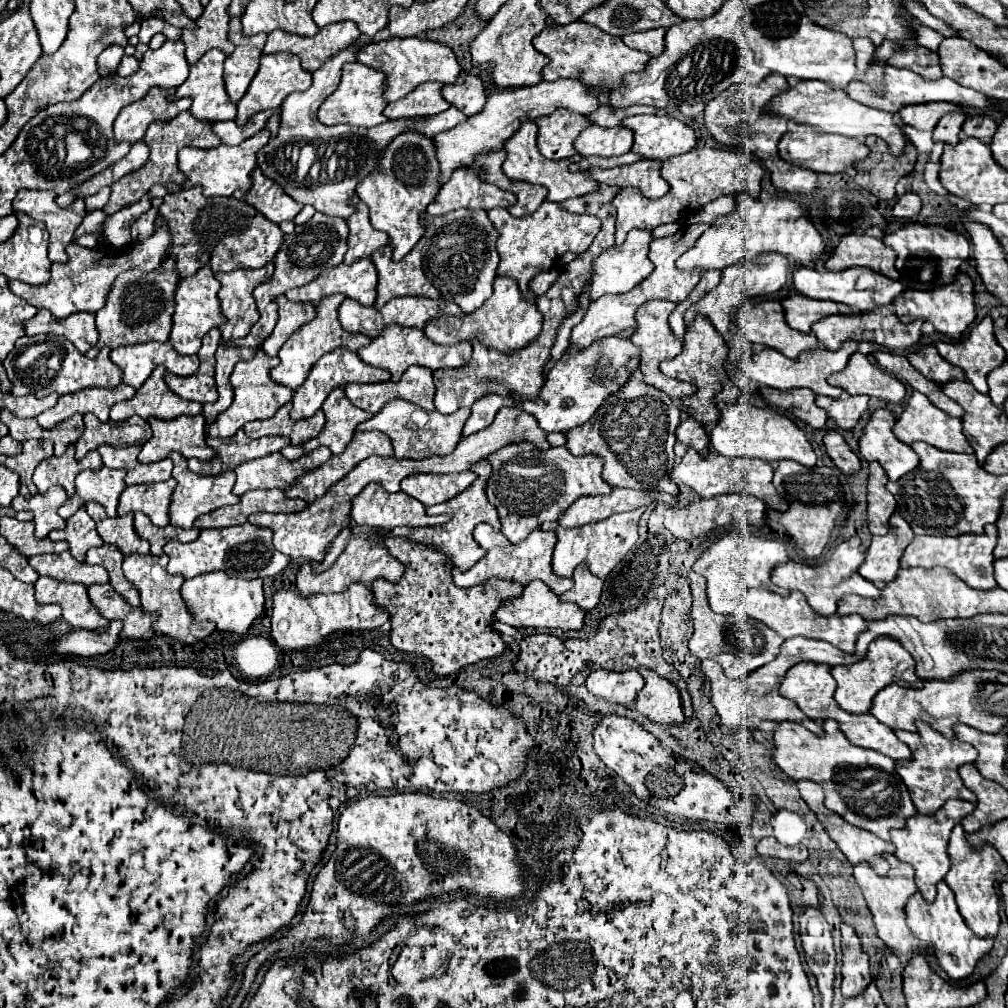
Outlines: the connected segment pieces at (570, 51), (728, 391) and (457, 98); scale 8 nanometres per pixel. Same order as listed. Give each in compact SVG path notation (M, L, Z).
M574 21L574 25L552 25L544 27L544 31L534 37L534 49L542 55L550 57L550 63L542 71L546 81L558 81L558 79L576 79L586 85L588 91L594 95L598 93L600 103L608 101L602 95L612 93L624 83L626 73L642 73L652 59L648 53L642 53L638 49L630 49L624 45L620 37L612 37L608 33L602 33L598 27Z
M696 317L692 327L688 327L688 331L686 331L682 353L670 361L660 363L660 371L664 375L674 377L678 381L688 381L698 387L698 391L692 397L684 397L680 401L684 407L688 407L688 415L702 425L708 425L708 423L720 419L720 411L716 407L718 403L736 403L740 397L740 389L728 379L728 375L724 371L726 355L728 355L728 347L724 343L724 339L720 337L720 333L712 327L712 323L708 319Z
M462 73L458 83L442 87L442 97L466 115L476 115L484 109L486 103L484 81L472 73Z

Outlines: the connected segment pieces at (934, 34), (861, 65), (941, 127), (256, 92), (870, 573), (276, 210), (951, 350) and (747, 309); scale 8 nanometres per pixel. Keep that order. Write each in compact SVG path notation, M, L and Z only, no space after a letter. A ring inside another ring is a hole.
M920 27L920 35L918 35L918 45L922 45L922 47L926 47L928 51L938 51L938 47L940 47L940 43L942 43L942 35L938 33L938 31L934 31L934 29L928 29L928 27Z
M856 37L852 41L854 41L854 51L856 51L856 67L858 67L858 71L864 71L872 59L874 45L866 37Z
M948 113L946 117L942 117L942 121L936 125L932 139L936 143L948 143L948 145L956 145L958 143L958 133L962 129L966 115L962 113Z
M272 53L272 55L262 55L260 57L260 69L254 75L248 91L244 93L244 97L236 103L238 105L238 115L236 115L236 123L240 127L244 127L252 115L266 111L266 109L278 109L284 101L286 95L294 93L294 91L306 91L312 85L312 75L308 71L304 71L300 67L298 57L292 57L292 53Z
M894 513L890 517L890 531L882 537L872 537L866 561L860 565L858 573L872 583L890 583L900 569L900 557L904 549L912 539L914 533L910 525L898 513Z
M256 169L252 173L252 177L254 177L254 185L252 185L250 193L242 193L240 199L246 201L248 205L252 205L266 219L270 219L274 223L282 223L286 219L294 219L300 213L300 209L304 207L302 203L296 203L294 199L290 199L282 191L280 185L266 179L260 169Z
M992 317L982 319L982 323L972 329L966 341L936 343L936 348L948 363L960 367L968 381L984 395L988 395L988 373L1002 365L1006 359L1004 351L994 339Z
M746 301L738 309L738 325L750 343L772 347L790 359L818 347L814 333L798 333L786 325L784 309L778 301L762 301L758 305Z

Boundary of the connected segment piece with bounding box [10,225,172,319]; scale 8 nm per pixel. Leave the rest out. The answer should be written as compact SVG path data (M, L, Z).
M160 225L154 229L154 233L144 241L134 241L124 247L112 247L112 245L98 245L96 249L82 247L78 243L68 245L68 263L66 265L52 265L52 277L48 285L26 285L22 281L10 281L10 289L24 297L30 305L36 309L48 309L56 319L66 319L72 313L86 311L86 313L98 313L106 305L106 297L116 281L116 277L128 269L140 269L140 271L154 271L160 267L162 257L166 255L170 247L170 229Z

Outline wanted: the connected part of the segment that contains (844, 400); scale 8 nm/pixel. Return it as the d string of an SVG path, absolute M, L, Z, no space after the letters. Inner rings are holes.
M842 393L838 399L832 397L816 397L816 403L836 421L836 425L844 431L850 431L858 425L862 413L866 411L868 397L866 395L848 395Z

